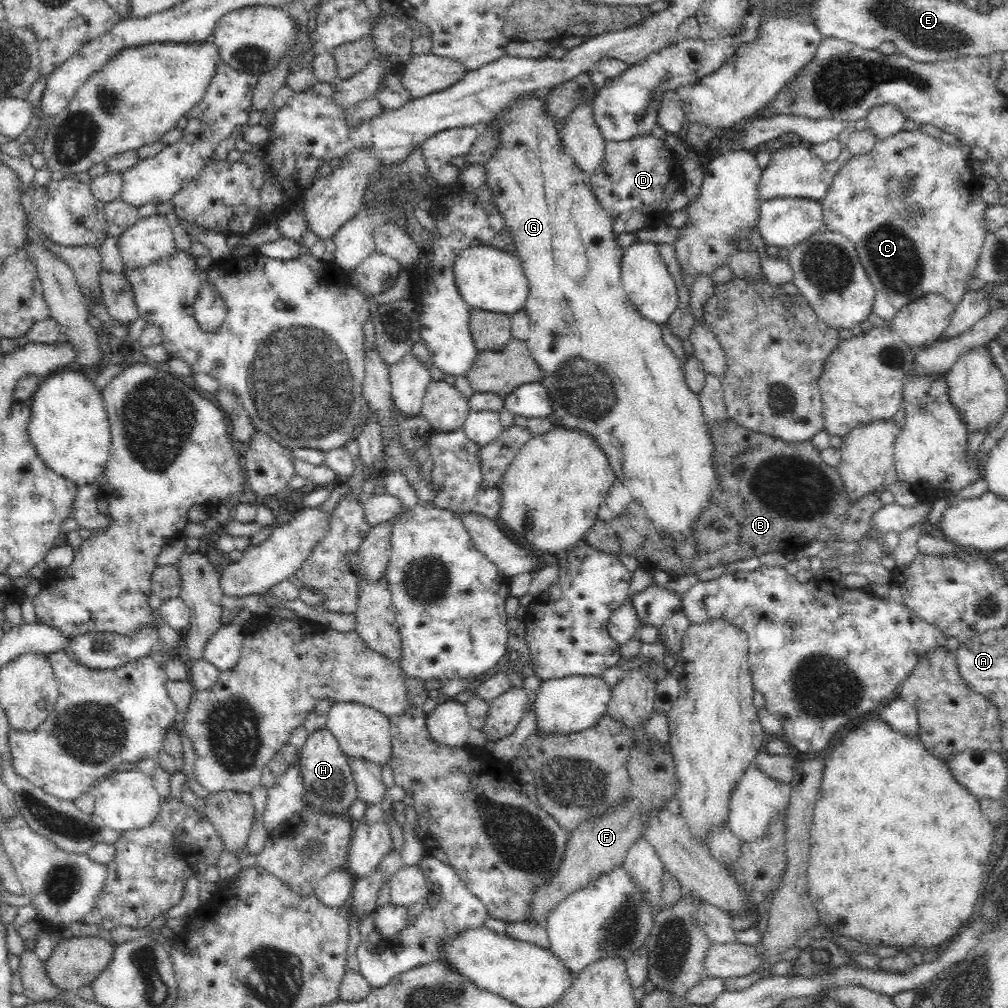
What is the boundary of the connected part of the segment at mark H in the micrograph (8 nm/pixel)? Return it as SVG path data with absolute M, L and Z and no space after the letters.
M326 726L308 734L305 745L299 751L299 769L303 778L305 803L326 814L346 816L350 806L357 800L357 786L348 757Z

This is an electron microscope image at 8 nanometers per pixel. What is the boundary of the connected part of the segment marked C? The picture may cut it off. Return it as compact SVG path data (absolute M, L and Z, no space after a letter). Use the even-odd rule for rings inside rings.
M902 129L900 132L896 132L894 136L882 138L882 140L878 139L868 154L852 156L833 176L832 187L826 192L821 201L824 215L824 230L842 233L856 247L858 258L864 265L868 278L875 288L872 312L880 316L880 319L891 321L903 306L928 293L938 293L956 306L963 299L966 290L968 290L966 289L966 281L970 278L976 278L975 266L979 262L980 249L988 232L983 221L984 211L987 210L989 205L980 197L979 177L974 174L970 165L970 159L964 154L961 147L935 139L926 133L922 133L920 130L910 132Z

